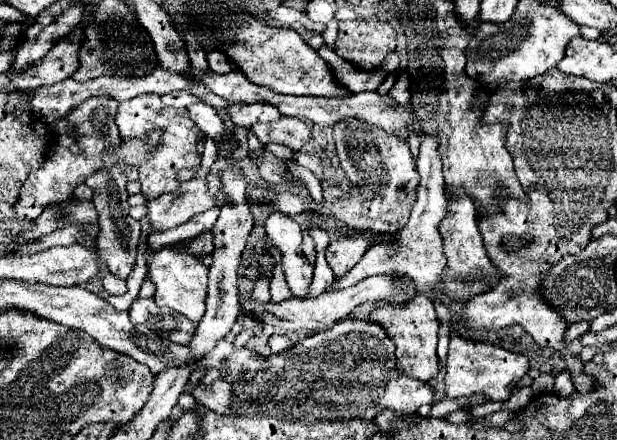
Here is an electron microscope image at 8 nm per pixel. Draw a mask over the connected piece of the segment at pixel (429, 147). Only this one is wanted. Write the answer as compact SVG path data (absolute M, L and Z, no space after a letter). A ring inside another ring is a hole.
M424 137L422 147L420 147L420 155L418 155L418 175L420 175L420 187L418 187L418 199L412 207L410 219L408 223L400 229L400 233L394 235L396 243L376 243L372 245L366 255L360 259L358 265L354 265L344 277L334 281L334 289L344 289L344 287L352 287L358 281L372 277L372 275L380 275L380 273L392 273L392 275L408 275L414 281L414 287L420 293L426 293L434 299L434 307L436 307L436 315L440 317L442 325L440 325L440 333L438 333L438 359L442 363L442 367L446 365L446 357L448 357L448 337L450 337L450 317L452 317L452 309L450 303L444 303L440 299L440 291L436 291L436 287L440 287L440 283L444 283L444 267L446 267L446 257L442 251L442 235L438 231L440 219L444 219L444 211L446 211L446 193L444 193L444 177L442 177L442 163L438 157L438 141L436 137Z

